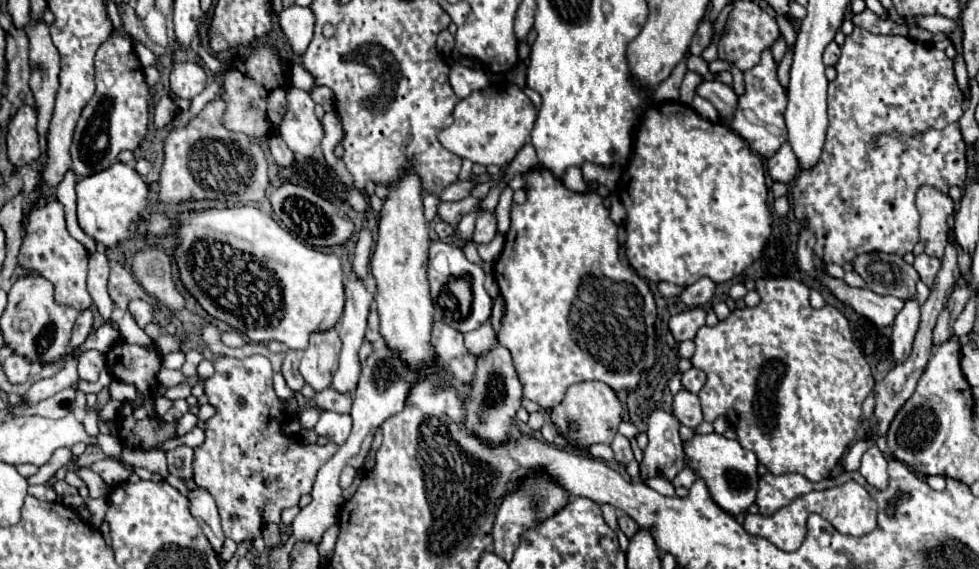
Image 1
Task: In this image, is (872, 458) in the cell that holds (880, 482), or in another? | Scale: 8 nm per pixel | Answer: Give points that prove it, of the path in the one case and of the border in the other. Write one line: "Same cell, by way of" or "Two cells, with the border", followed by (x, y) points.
Same cell, by way of (871, 470)

